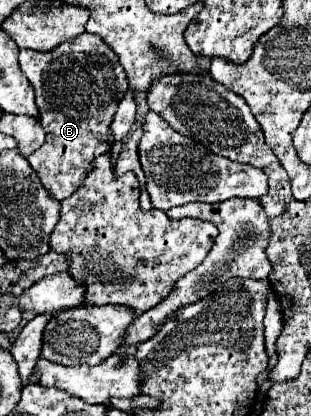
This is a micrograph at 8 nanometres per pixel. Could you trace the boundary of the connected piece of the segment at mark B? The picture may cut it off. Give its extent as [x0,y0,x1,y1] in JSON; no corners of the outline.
[20,33,128,201]

